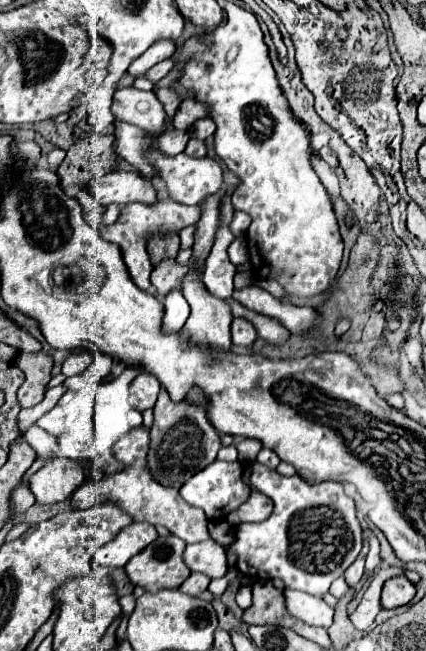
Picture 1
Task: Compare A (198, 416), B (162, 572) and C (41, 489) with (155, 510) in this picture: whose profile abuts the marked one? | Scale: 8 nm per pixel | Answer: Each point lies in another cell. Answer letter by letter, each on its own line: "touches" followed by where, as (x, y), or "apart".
A: touches (150, 470)
B: touches (179, 537)
C: touches (78, 487)

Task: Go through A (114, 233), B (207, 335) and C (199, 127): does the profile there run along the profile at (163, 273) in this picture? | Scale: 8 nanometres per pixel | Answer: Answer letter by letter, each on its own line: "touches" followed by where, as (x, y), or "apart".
A: touches (150, 277)
B: touches (183, 277)
C: apart

